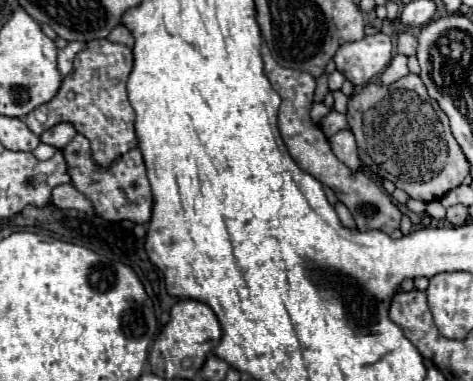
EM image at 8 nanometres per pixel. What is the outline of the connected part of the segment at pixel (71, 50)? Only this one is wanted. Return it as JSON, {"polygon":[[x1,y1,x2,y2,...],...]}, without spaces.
{"polygon":[[73,41,73,43,67,43,63,49,57,51,57,71,65,77,71,73,73,69,73,57,85,47,85,43,79,43,79,41]]}

